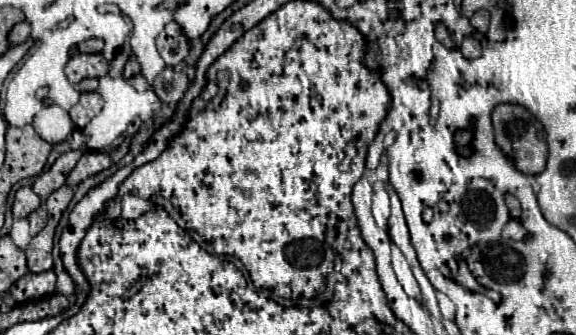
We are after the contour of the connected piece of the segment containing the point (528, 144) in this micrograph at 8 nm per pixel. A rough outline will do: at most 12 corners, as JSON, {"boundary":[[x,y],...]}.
{"boundary":[[521,105],[493,109],[495,141],[525,175],[547,163],[543,125]]}

